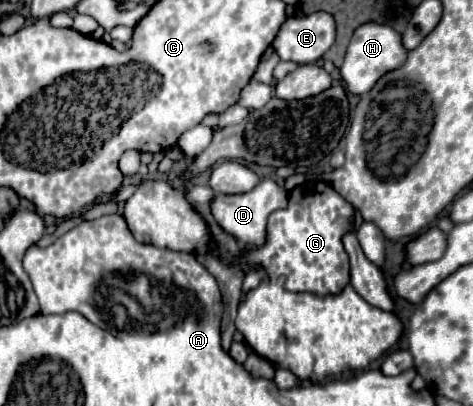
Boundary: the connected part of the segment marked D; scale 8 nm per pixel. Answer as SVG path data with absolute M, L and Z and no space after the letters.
M263 179L257 183L255 189L241 193L241 195L215 195L215 201L211 203L211 211L215 221L223 225L227 233L237 237L239 241L253 245L253 247L263 247L267 241L267 219L273 211L285 209L289 203L285 187L281 187L273 179Z

